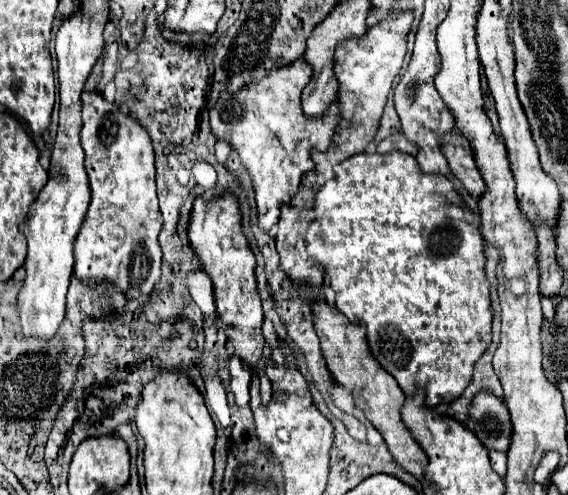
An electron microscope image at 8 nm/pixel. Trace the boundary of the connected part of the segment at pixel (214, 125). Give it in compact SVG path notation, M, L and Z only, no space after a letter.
M295 60L289 68L269 72L265 80L249 84L235 94L221 94L215 108L209 112L211 132L217 140L229 142L237 150L241 164L247 168L257 202L259 228L269 232L277 220L281 202L287 204L297 192L301 176L313 170L311 150L325 150L331 144L333 128L337 126L337 102L325 112L323 118L307 118L301 110L301 90L305 88L311 72L305 60Z

